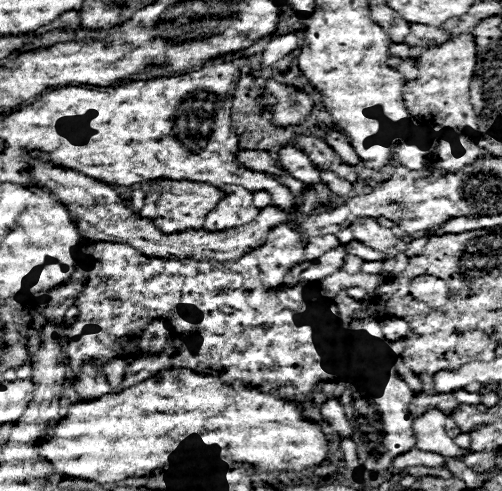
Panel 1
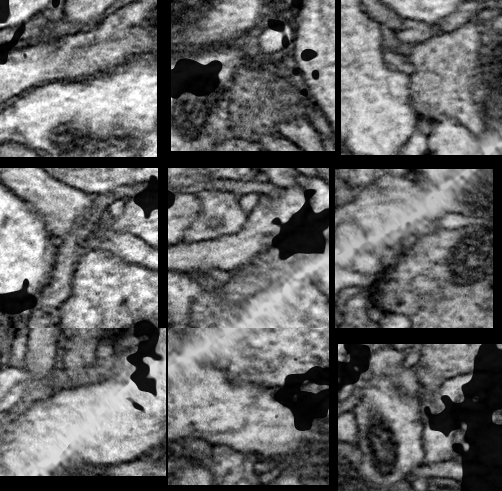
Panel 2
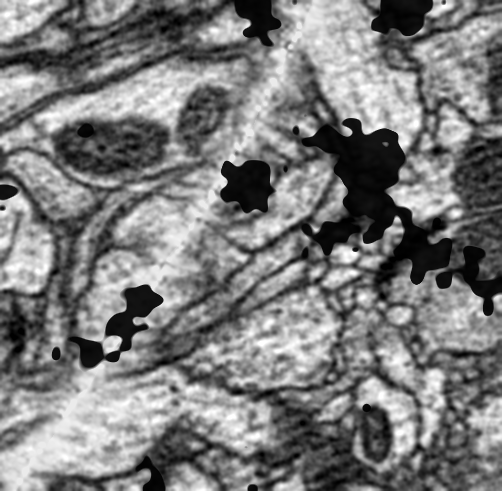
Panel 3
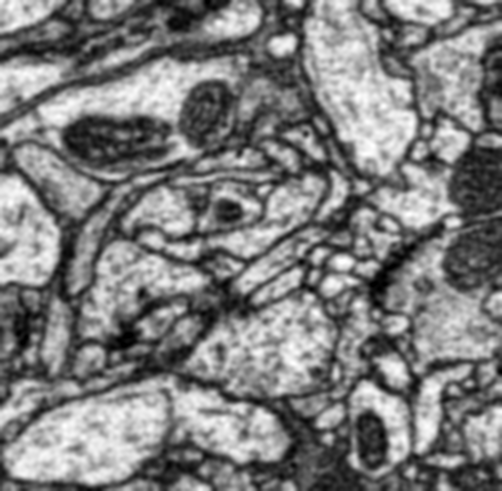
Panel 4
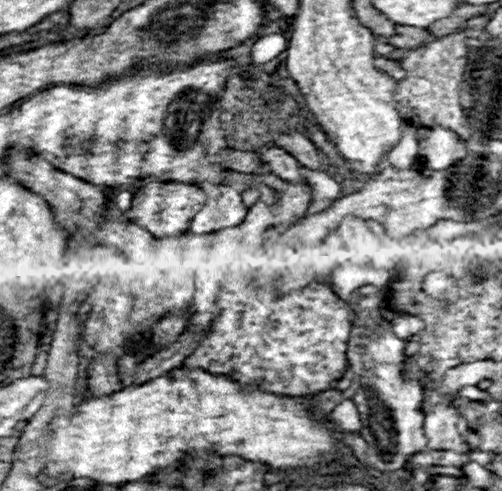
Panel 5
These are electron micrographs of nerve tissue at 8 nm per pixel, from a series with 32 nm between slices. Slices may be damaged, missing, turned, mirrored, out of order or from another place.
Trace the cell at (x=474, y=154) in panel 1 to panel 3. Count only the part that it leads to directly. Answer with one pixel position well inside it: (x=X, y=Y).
(x=456, y=131)

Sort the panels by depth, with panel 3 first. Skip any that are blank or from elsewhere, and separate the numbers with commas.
3, 4, 2, 5, 1

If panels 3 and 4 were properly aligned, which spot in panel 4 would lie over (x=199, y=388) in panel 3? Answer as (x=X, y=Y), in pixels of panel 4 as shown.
(x=194, y=396)

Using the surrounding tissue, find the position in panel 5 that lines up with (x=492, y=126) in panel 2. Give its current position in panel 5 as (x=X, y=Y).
(x=480, y=128)

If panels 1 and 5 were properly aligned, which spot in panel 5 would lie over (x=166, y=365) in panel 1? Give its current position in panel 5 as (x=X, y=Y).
(x=178, y=364)

